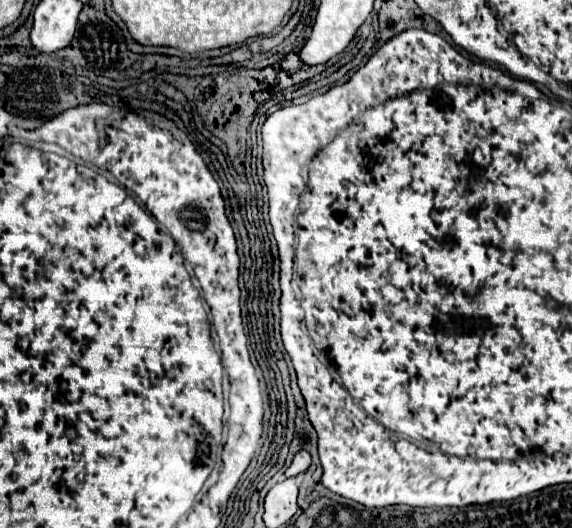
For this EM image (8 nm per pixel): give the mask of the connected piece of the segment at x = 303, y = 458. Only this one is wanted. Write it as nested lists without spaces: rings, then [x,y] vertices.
[[[300,451],[300,453],[294,455],[294,461],[292,461],[290,467],[284,471],[284,477],[286,477],[286,479],[298,477],[298,475],[302,475],[308,467],[310,467],[310,453],[308,453],[308,451]]]

